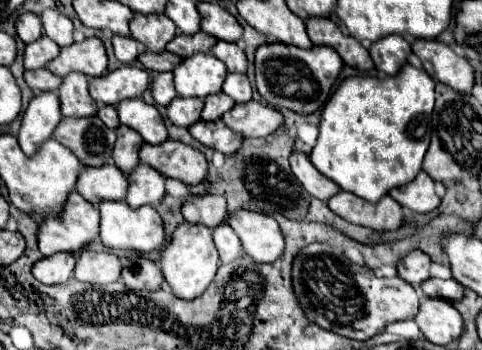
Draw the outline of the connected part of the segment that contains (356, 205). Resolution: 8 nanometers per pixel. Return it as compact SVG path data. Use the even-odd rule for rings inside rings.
M339 192L337 196L333 196L333 200L327 202L327 206L351 224L367 226L379 232L393 232L405 224L403 208L391 196L383 196L379 204L369 204L355 194Z

